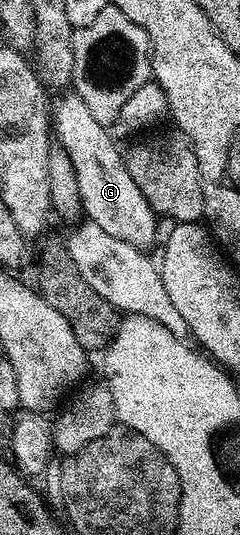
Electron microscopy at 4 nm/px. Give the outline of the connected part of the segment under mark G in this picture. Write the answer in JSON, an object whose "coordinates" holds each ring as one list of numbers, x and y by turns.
{"coordinates":[[75,92,67,93,53,100,52,125,57,144,72,159,83,214,89,222,108,231,108,235,116,235,116,239,124,239,124,243,132,243,137,249,149,250,149,245,157,242,156,212,128,173,123,152,109,128,92,117,86,103]]}

